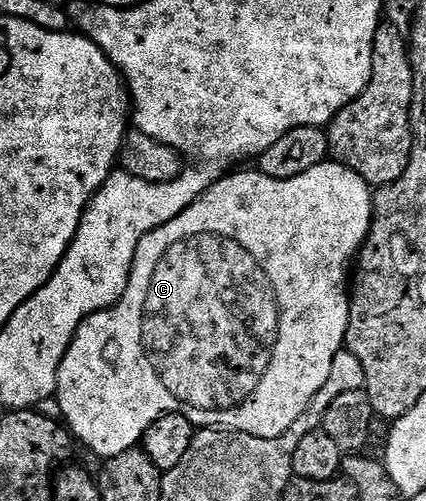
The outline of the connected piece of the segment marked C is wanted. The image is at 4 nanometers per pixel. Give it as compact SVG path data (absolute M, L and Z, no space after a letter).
M335 161L319 163L314 165L314 169L302 173L302 177L290 177L289 179L266 177L259 169L252 169L252 171L240 170L244 169L233 170L225 175L224 178L219 179L213 187L209 187L205 195L199 196L193 203L189 203L188 208L178 217L168 220L167 223L160 227L155 227L150 233L146 233L146 237L142 237L142 241L136 250L130 281L126 285L126 293L113 307L109 307L107 311L99 311L91 315L86 321L82 321L74 341L70 341L70 349L66 349L66 357L62 357L62 365L58 369L58 385L56 386L54 403L60 406L61 413L59 412L59 414L62 416L68 430L72 432L75 442L77 444L85 443L100 458L100 461L107 461L118 457L118 453L126 453L133 450L143 440L146 429L150 429L150 425L154 425L154 421L158 421L158 417L169 415L170 413L185 415L193 425L200 429L241 431L247 435L262 437L263 439L282 437L291 429L294 421L298 421L298 417L302 417L302 413L308 411L308 406L314 401L318 389L322 389L322 385L326 385L326 377L330 377L330 365L334 365L334 357L338 352L345 350L344 338L346 337L346 329L350 321L350 305L348 304L350 291L346 284L349 282L350 272L354 267L354 260L359 256L361 247L368 242L368 234L372 228L373 188L369 187L366 181L362 181L362 177L358 177L358 173L354 173L354 169L346 169L346 165Z

